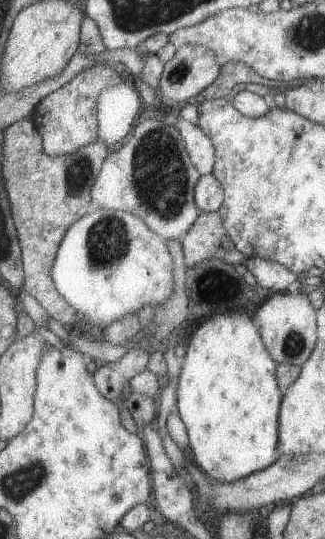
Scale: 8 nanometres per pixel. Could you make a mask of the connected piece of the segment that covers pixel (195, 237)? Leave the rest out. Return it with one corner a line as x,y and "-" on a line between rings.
218,211
201,212
193,227
183,235
181,250
188,268
211,258
221,258
239,266
241,258
246,256
230,239
223,216

